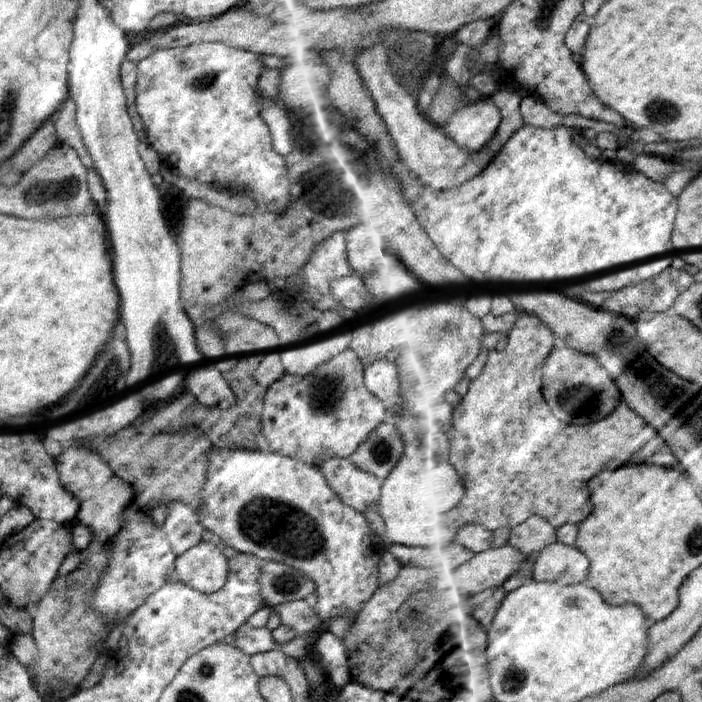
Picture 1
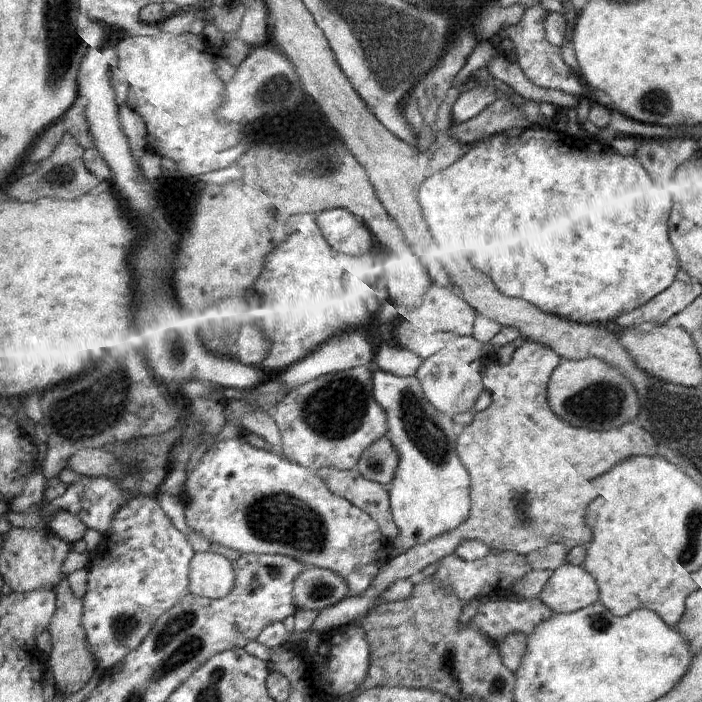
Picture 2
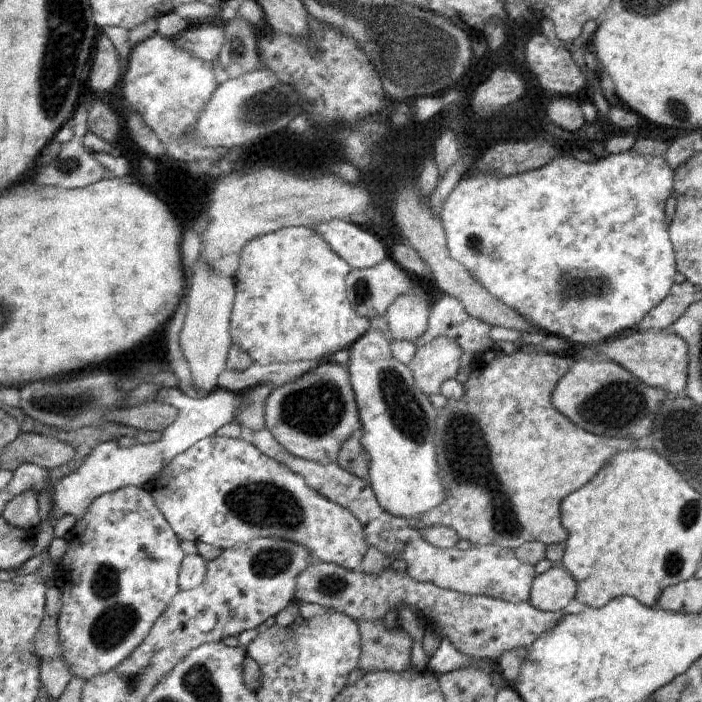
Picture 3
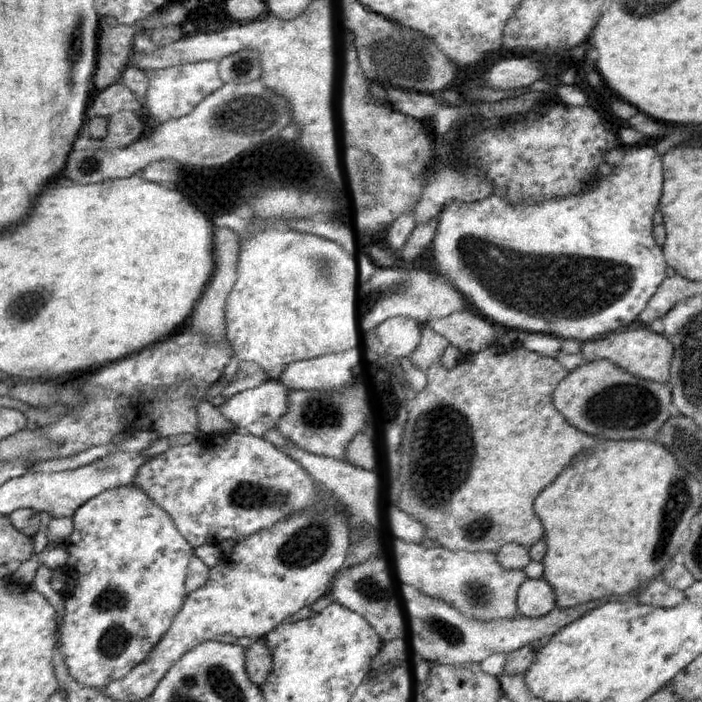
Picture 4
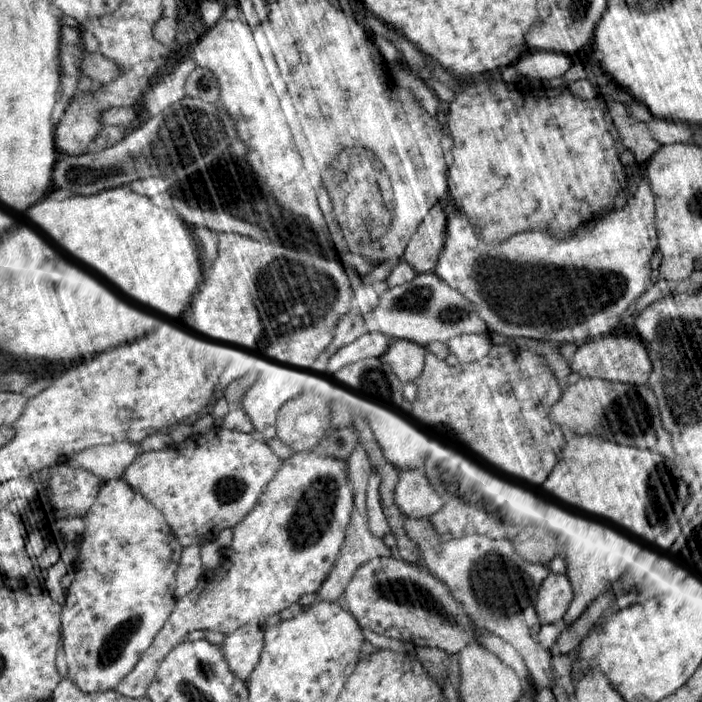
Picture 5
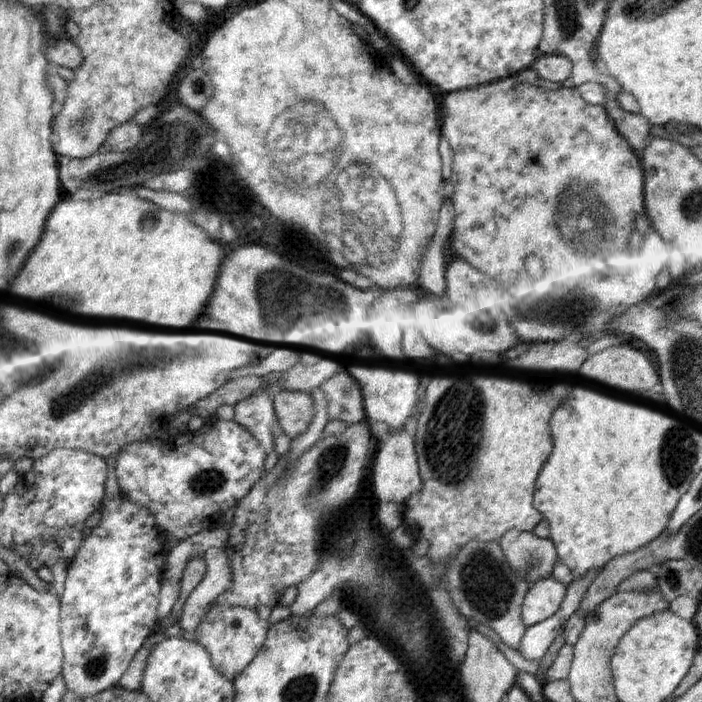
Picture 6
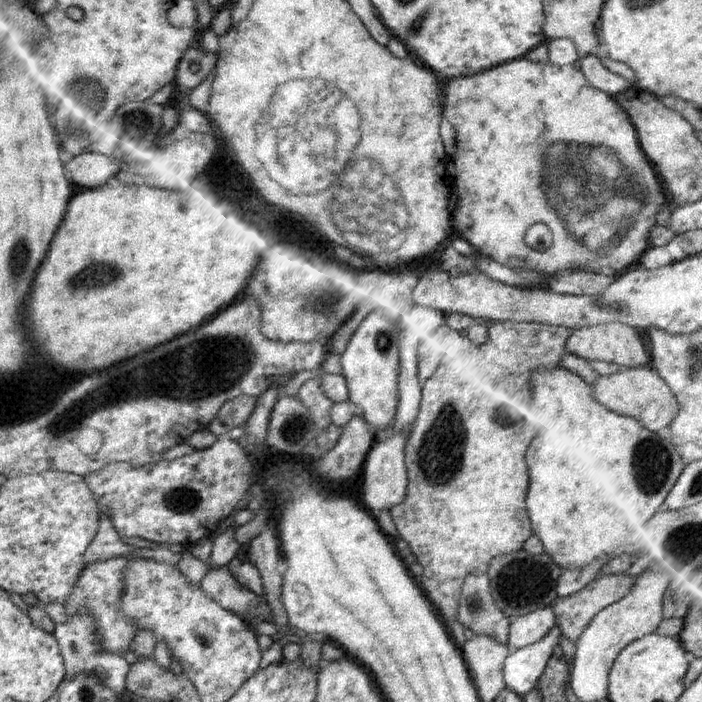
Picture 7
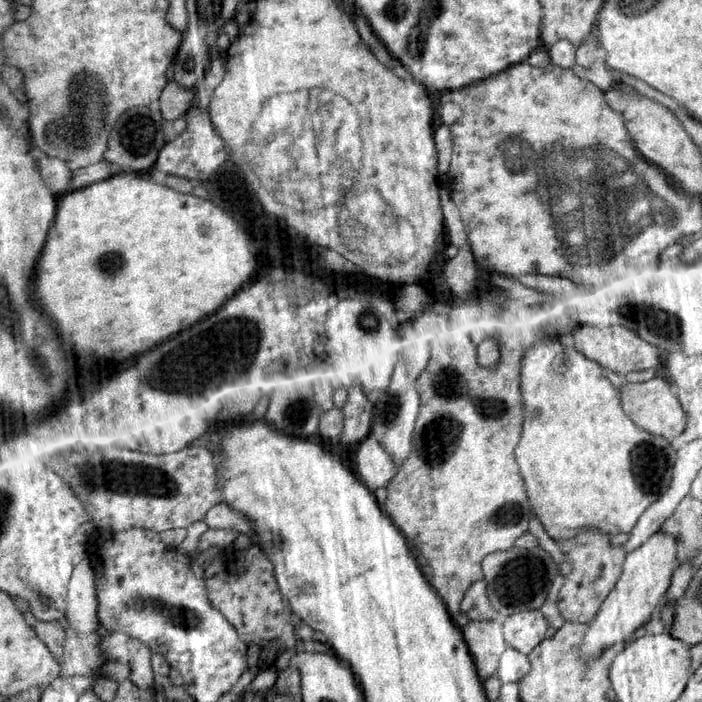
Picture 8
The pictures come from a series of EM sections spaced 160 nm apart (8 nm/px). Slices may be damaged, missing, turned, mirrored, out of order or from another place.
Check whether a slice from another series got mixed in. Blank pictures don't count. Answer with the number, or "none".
none

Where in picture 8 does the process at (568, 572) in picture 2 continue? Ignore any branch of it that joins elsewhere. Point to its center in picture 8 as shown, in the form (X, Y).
(526, 631)

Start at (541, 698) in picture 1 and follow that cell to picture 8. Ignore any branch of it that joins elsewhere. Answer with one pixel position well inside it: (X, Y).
(652, 673)

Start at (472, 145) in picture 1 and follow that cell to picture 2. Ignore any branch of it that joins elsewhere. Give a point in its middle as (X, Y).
(470, 105)

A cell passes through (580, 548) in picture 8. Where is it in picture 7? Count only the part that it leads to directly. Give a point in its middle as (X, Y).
(574, 613)

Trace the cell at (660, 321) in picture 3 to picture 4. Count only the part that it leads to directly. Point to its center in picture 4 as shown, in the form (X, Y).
(676, 289)

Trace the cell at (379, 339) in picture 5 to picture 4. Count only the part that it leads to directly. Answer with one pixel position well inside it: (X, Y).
(331, 372)

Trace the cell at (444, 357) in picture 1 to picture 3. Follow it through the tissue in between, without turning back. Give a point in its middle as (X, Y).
(436, 362)

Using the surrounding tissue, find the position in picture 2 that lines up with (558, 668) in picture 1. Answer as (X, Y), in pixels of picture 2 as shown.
(574, 685)

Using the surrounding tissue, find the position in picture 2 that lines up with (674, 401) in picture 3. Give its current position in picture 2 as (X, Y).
(673, 393)

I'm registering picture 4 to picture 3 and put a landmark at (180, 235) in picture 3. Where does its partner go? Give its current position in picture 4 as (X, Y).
(191, 234)

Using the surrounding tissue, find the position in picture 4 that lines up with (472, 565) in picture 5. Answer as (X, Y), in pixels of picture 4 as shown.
(442, 578)

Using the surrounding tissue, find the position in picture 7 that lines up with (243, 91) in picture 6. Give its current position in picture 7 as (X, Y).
(246, 74)

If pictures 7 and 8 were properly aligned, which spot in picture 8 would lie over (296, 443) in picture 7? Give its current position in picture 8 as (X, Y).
(297, 436)

